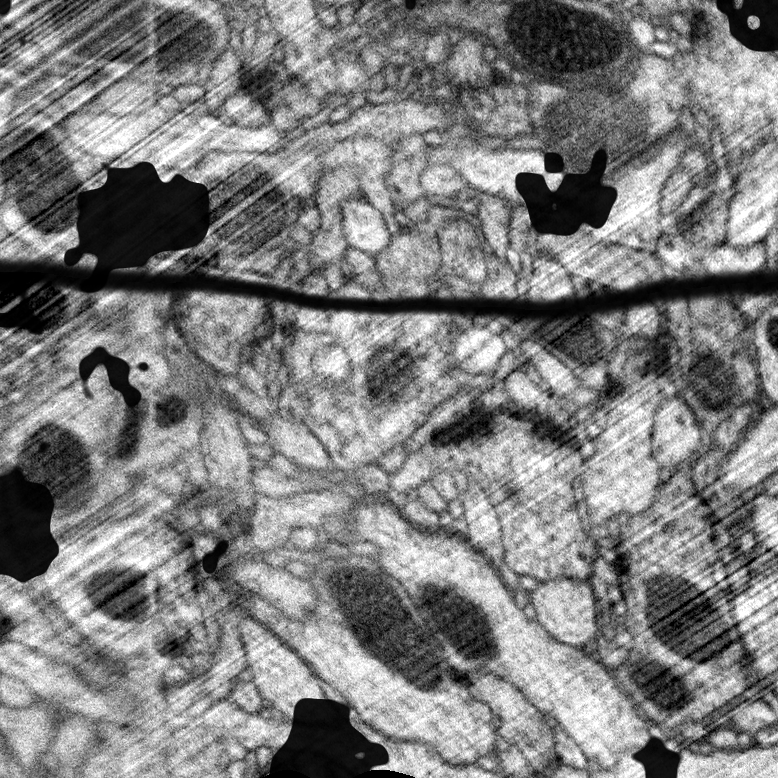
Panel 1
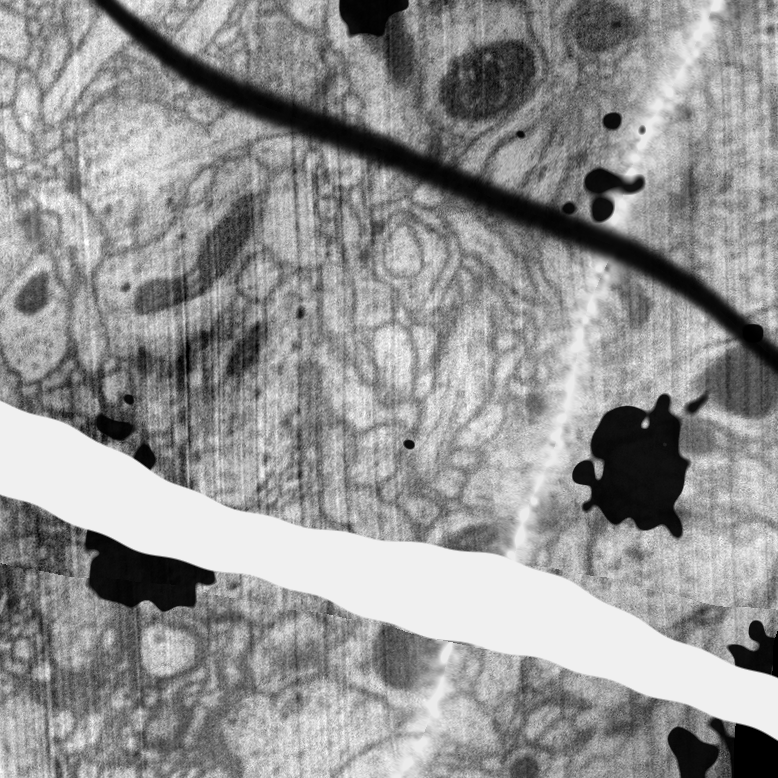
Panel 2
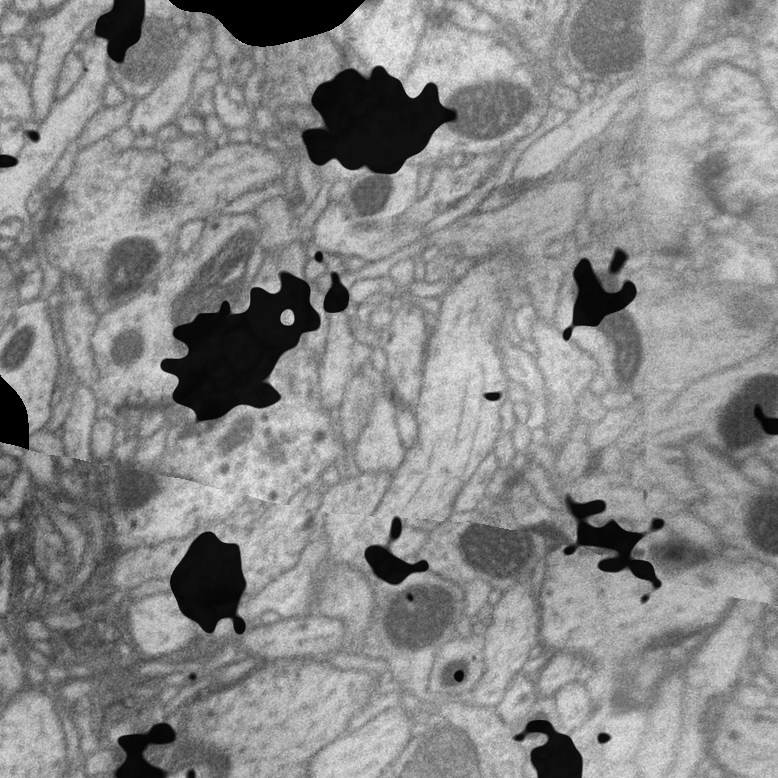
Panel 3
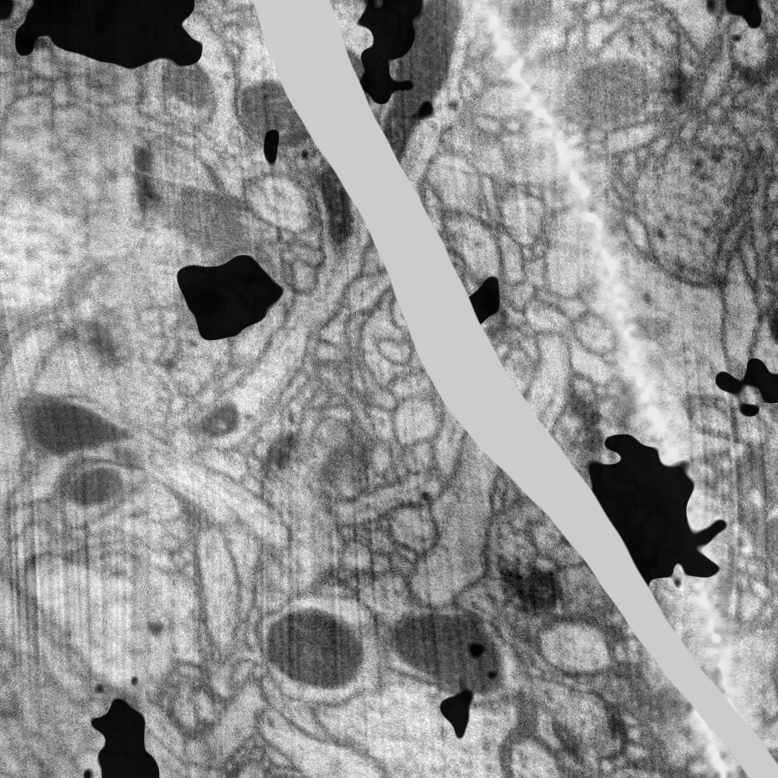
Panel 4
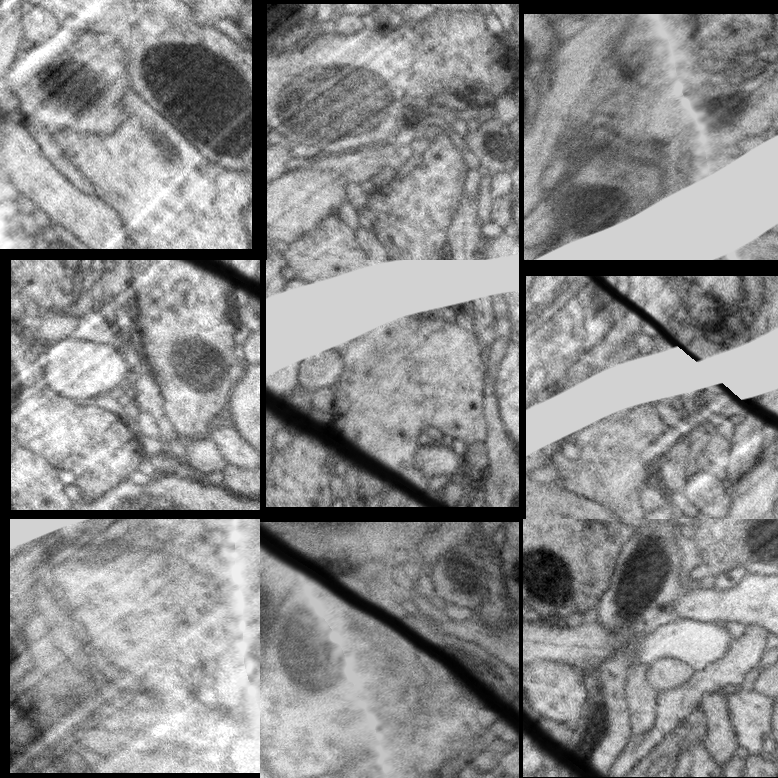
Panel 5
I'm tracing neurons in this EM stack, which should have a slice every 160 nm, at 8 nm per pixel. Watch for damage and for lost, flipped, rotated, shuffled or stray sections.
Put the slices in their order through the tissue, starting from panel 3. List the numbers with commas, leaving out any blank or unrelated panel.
3, 2, 4, 5, 1

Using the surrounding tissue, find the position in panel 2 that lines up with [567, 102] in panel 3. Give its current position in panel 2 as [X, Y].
[568, 78]

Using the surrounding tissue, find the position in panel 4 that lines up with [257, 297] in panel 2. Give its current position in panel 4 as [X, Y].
[588, 356]

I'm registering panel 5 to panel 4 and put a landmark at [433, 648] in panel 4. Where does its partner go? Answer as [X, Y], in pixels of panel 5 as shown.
[186, 91]

